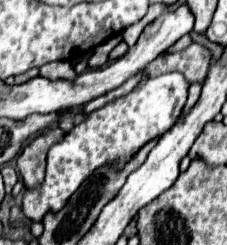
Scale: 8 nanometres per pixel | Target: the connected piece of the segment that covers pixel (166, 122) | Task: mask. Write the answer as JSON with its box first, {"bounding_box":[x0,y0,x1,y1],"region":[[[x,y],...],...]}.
{"bounding_box":[22,72,188,220],"region":[[[166,72],[162,76],[150,78],[138,90],[132,90],[128,96],[122,96],[100,110],[88,114],[88,118],[74,126],[62,142],[54,144],[48,152],[46,178],[40,188],[26,190],[22,212],[26,218],[42,220],[44,212],[58,212],[68,196],[76,192],[86,176],[90,176],[100,164],[116,164],[128,162],[132,152],[138,152],[148,140],[162,136],[166,130],[176,124],[188,96],[188,82],[182,72]]]}

